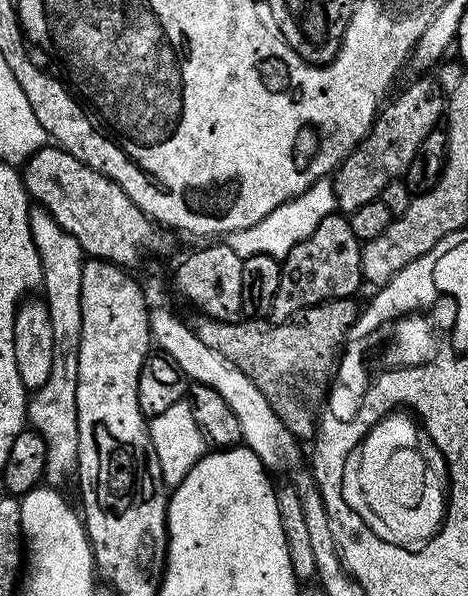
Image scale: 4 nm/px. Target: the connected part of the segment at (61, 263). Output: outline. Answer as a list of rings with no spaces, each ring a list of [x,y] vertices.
[[[35,208],[30,213],[29,228],[43,269],[42,297],[53,324],[53,358],[49,378],[28,397],[25,418],[30,429],[39,433],[43,449],[47,451],[47,460],[43,463],[46,485],[59,488],[70,474],[72,477],[76,473],[79,465],[77,364],[81,348],[81,272],[85,255],[81,244],[66,234],[47,210]]]

